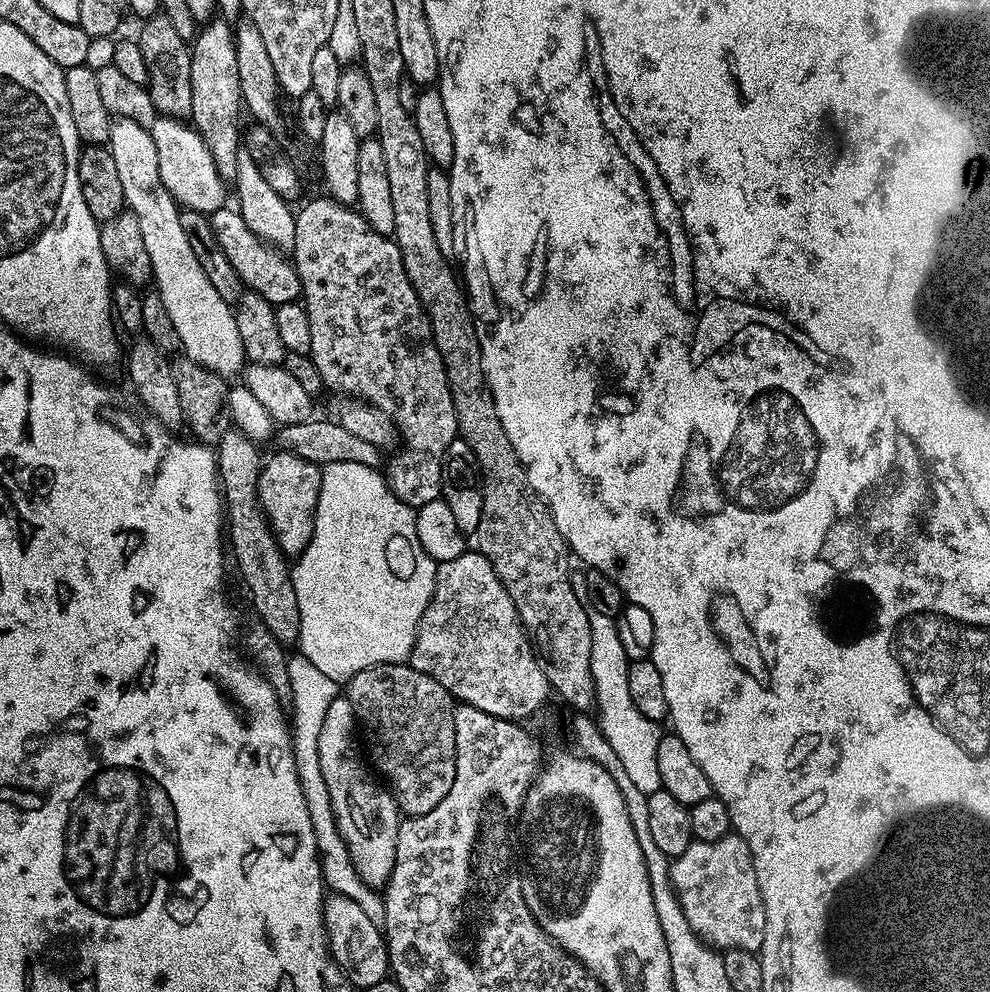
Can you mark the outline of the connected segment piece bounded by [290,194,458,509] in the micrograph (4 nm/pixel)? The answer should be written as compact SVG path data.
M321 194L317 200L312 200L309 204L301 203L296 212L296 221L294 222L294 246L290 250L290 259L296 266L296 273L300 279L302 289L302 303L306 314L310 318L310 350L314 366L318 366L318 374L324 376L324 383L329 389L340 392L345 397L354 400L363 400L364 403L374 406L378 410L385 412L391 420L396 423L396 430L399 439L402 441L402 447L395 453L396 457L386 464L386 479L390 490L402 502L406 502L412 508L417 509L426 506L426 502L434 502L441 499L442 490L442 466L444 465L444 455L450 446L450 442L458 439L458 429L456 426L456 411L454 410L454 398L450 394L450 386L446 378L446 366L442 362L442 354L438 354L438 346L432 340L432 323L428 321L428 315L424 312L422 302L406 274L406 266L402 262L400 248L396 245L395 239L391 236L378 234L370 222L360 215L355 207L347 204L340 204L337 200Z

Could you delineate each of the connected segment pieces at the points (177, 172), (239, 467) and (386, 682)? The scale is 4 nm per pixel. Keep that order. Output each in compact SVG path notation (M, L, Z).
M160 116L150 131L154 146L158 149L158 174L162 174L166 190L170 190L181 209L211 214L225 207L226 182L218 174L214 158L210 156L210 150L206 150L206 142L191 123L174 120L170 116Z
M229 430L215 449L216 467L222 481L222 500L226 505L226 540L230 545L231 559L232 556L236 559L236 568L248 587L252 608L260 619L257 621L275 640L291 646L300 639L298 594L294 594L289 557L280 548L260 505L262 455L256 448L259 448L257 441L246 438L246 434L241 432Z
M408 662L379 664L366 670L358 670L358 674L354 674L354 678L346 682L346 688L348 701L354 706L357 725L362 729L362 740L366 745L371 767L381 777L385 776L383 779L392 797L396 799L401 813L405 817L421 816L434 810L434 806L438 806L438 802L442 802L442 798L450 794L450 786L454 786L456 773L454 697L434 678L414 670Z

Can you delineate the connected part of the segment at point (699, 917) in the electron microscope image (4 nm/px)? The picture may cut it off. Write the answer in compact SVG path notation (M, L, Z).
M729 834L718 838L718 842L693 839L692 844L671 861L668 873L686 920L704 943L711 944L717 950L741 948L747 952L759 953L766 930L766 914L762 894L758 890L758 878L754 874L752 855L741 836Z

